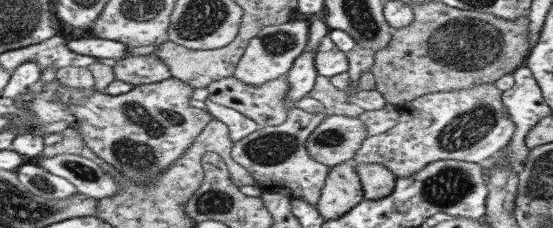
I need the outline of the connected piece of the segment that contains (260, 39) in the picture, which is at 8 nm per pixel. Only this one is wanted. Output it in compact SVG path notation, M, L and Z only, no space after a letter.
M290 19L280 25L269 25L262 28L247 45L243 56L237 63L234 78L254 88L264 85L266 82L286 76L294 60L303 53L308 41L309 26L306 21Z

